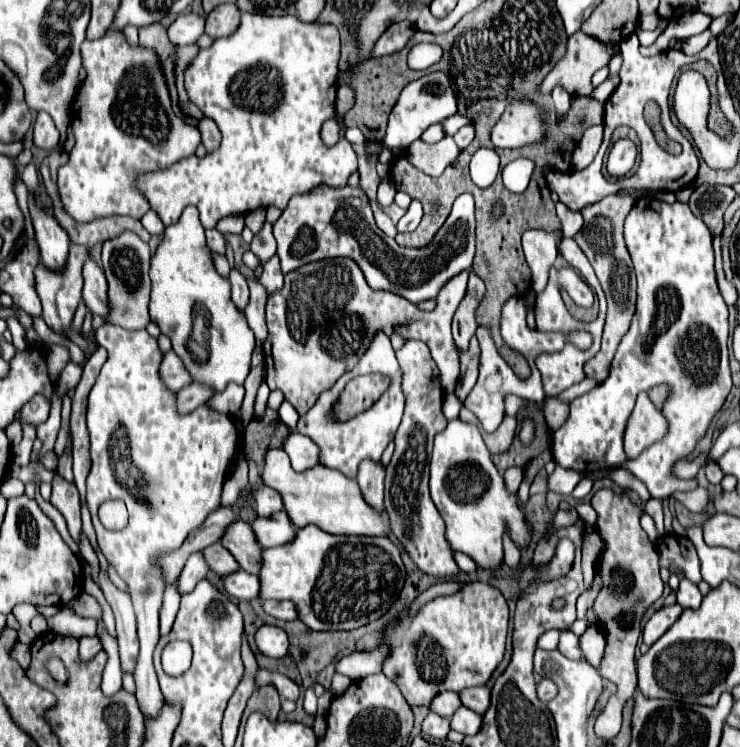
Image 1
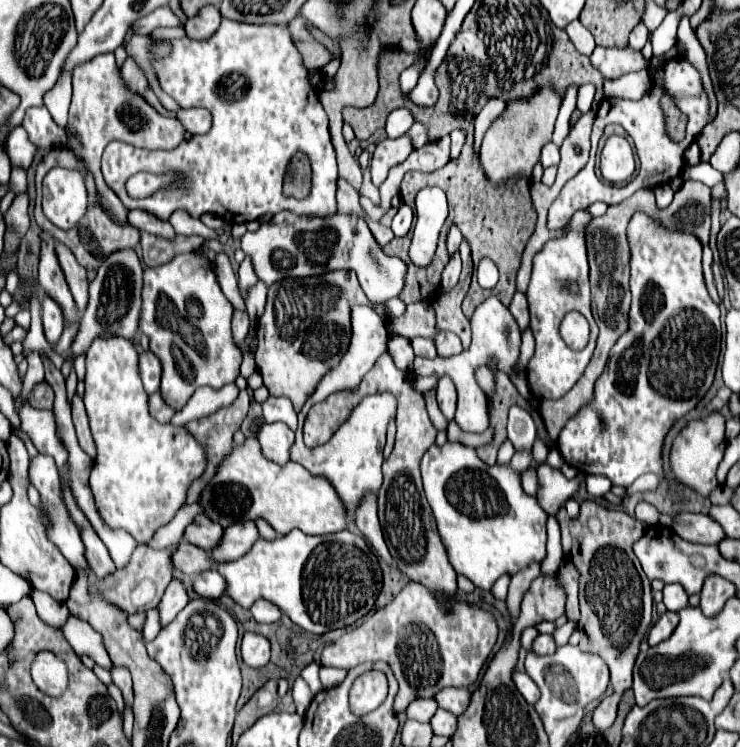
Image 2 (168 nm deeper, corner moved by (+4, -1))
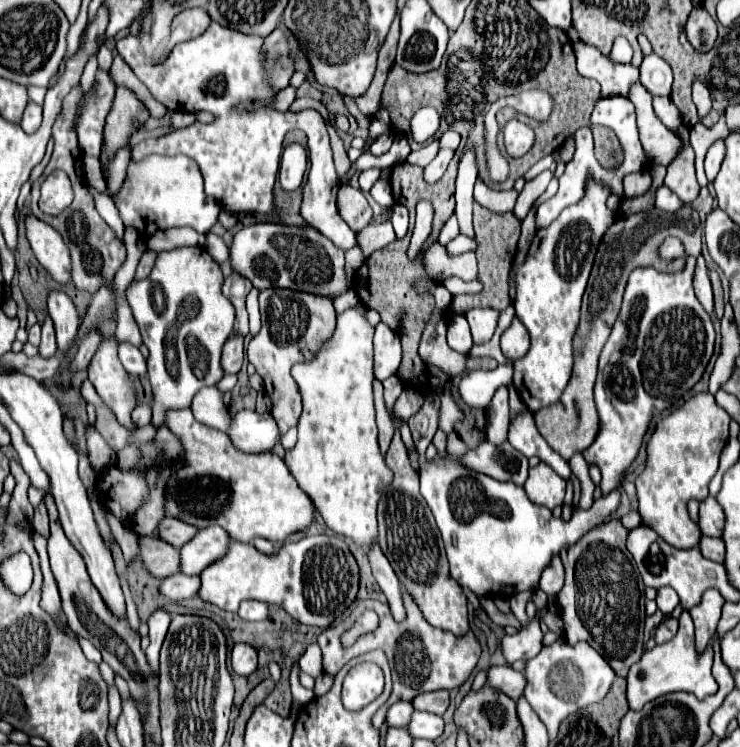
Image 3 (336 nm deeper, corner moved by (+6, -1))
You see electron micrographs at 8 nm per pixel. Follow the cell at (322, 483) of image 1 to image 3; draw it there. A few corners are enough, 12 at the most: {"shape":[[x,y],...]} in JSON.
{"shape":[[167,411],[185,447],[167,515],[233,541],[285,541],[315,517],[275,453],[243,453]]}

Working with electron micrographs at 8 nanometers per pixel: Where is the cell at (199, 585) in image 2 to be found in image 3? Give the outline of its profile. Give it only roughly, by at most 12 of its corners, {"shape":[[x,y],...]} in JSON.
{"shape":[[175,573],[159,591],[171,601],[195,597],[199,575]]}

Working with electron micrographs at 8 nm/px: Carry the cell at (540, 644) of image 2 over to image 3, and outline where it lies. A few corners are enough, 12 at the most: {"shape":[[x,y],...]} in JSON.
{"shape":[[533,619],[501,647],[509,665],[543,649],[543,631]]}

